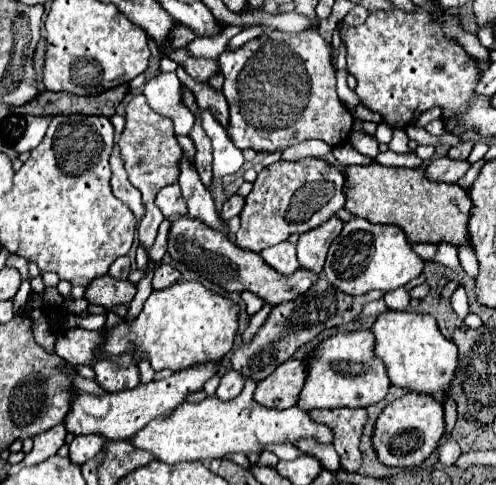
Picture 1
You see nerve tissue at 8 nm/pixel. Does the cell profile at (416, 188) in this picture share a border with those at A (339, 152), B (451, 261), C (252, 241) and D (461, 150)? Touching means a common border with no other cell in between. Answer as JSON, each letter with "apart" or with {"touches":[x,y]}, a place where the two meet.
{"A":{"touches":[358,165]},"B":{"touches":[447,242]},"C":{"touches":[342,186]},"D":"apart"}

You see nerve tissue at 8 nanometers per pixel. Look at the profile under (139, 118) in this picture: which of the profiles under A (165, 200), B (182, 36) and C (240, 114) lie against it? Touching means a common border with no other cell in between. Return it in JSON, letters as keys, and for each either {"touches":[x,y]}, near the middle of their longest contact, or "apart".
{"A":{"touches":[156,196]},"B":"apart","C":"apart"}

